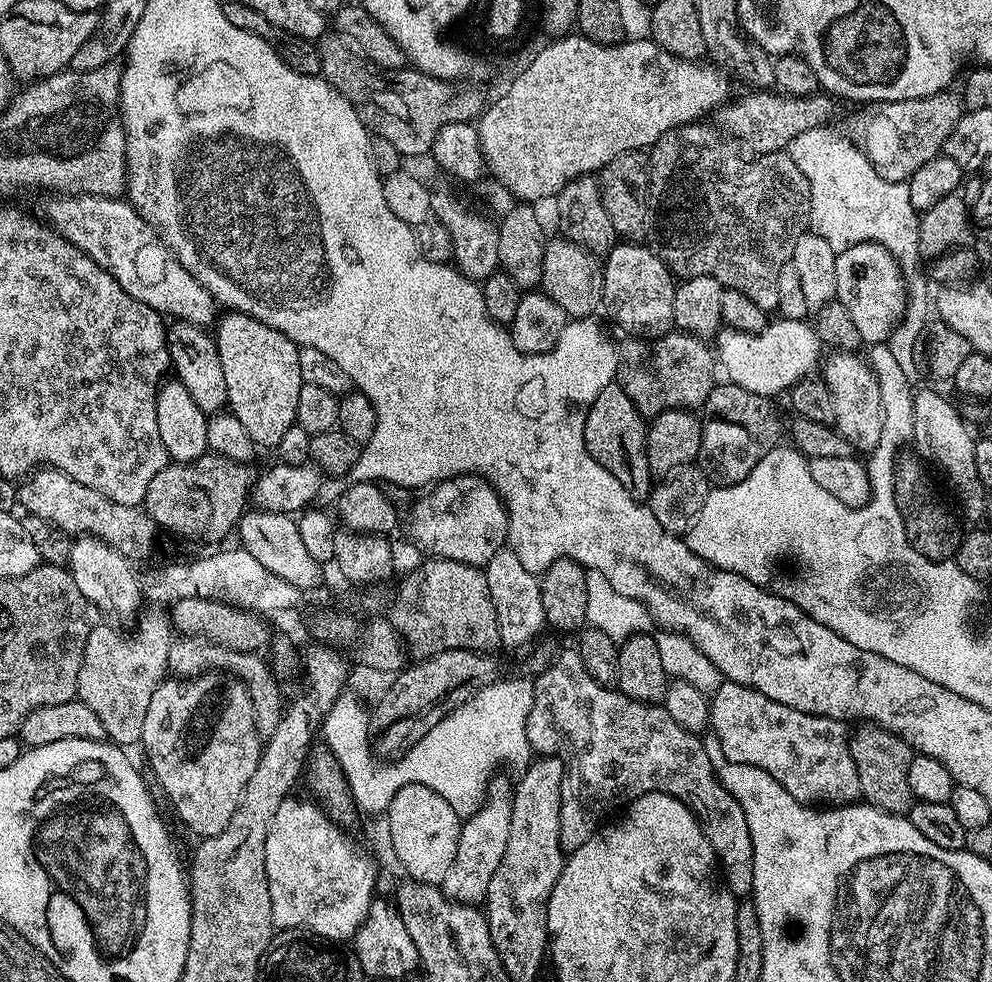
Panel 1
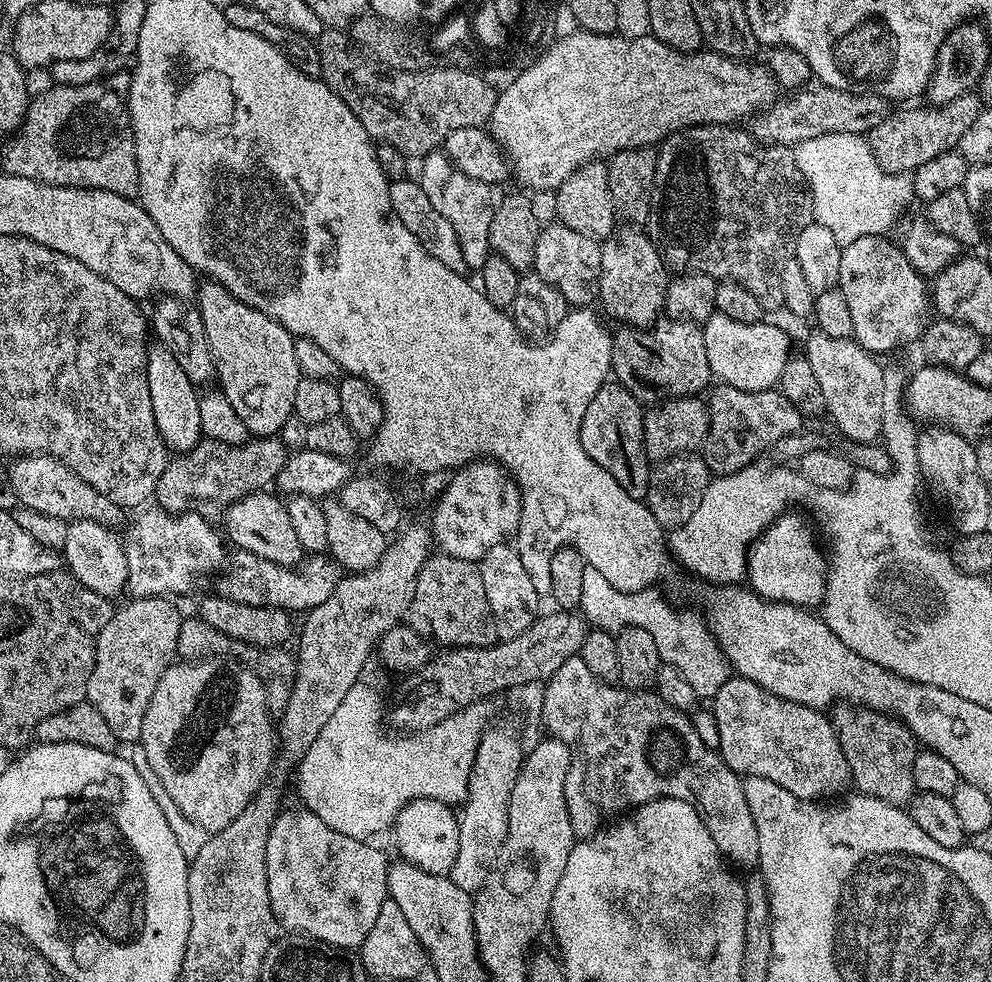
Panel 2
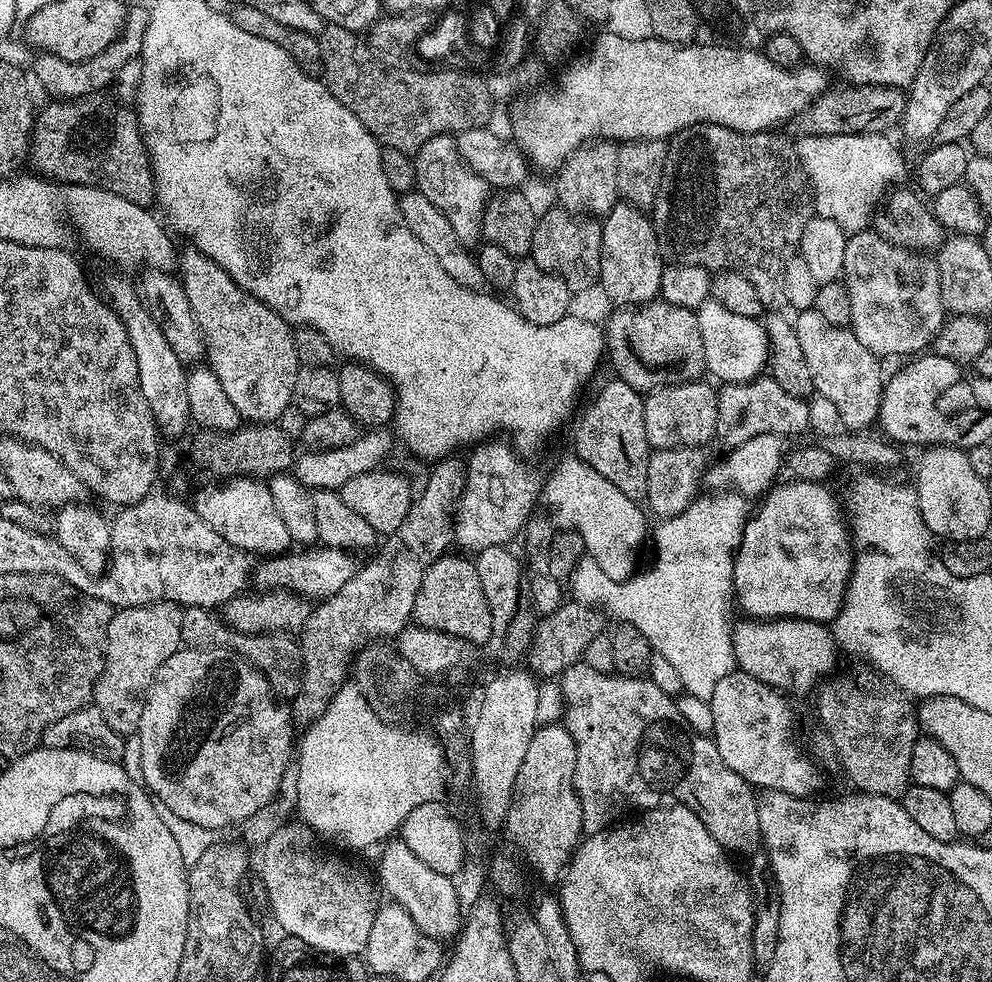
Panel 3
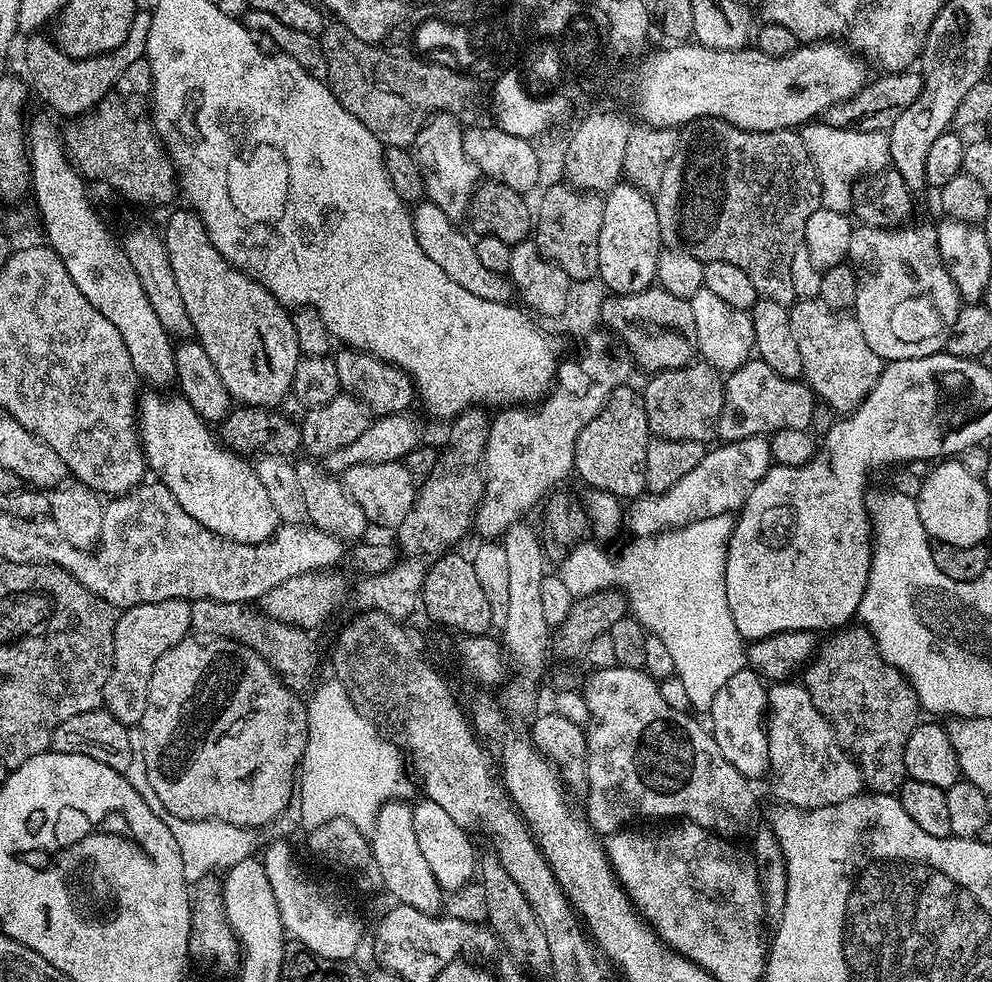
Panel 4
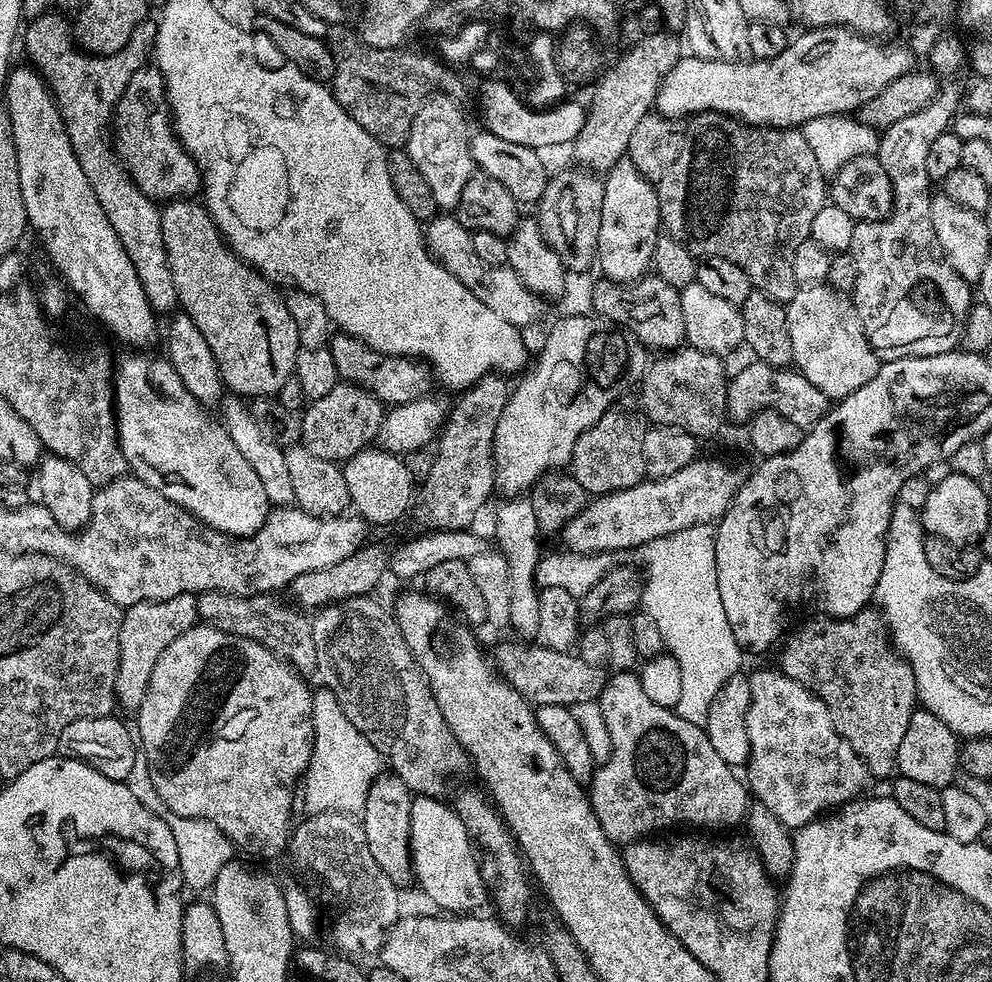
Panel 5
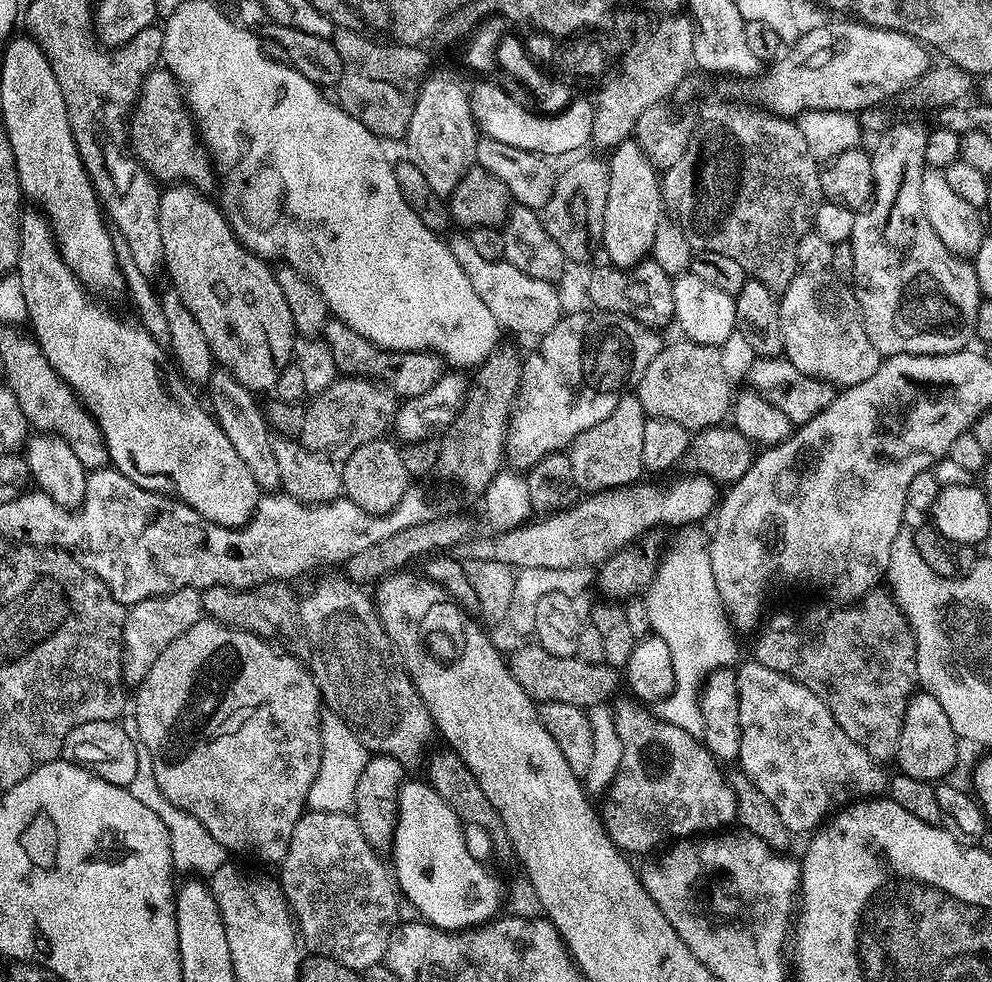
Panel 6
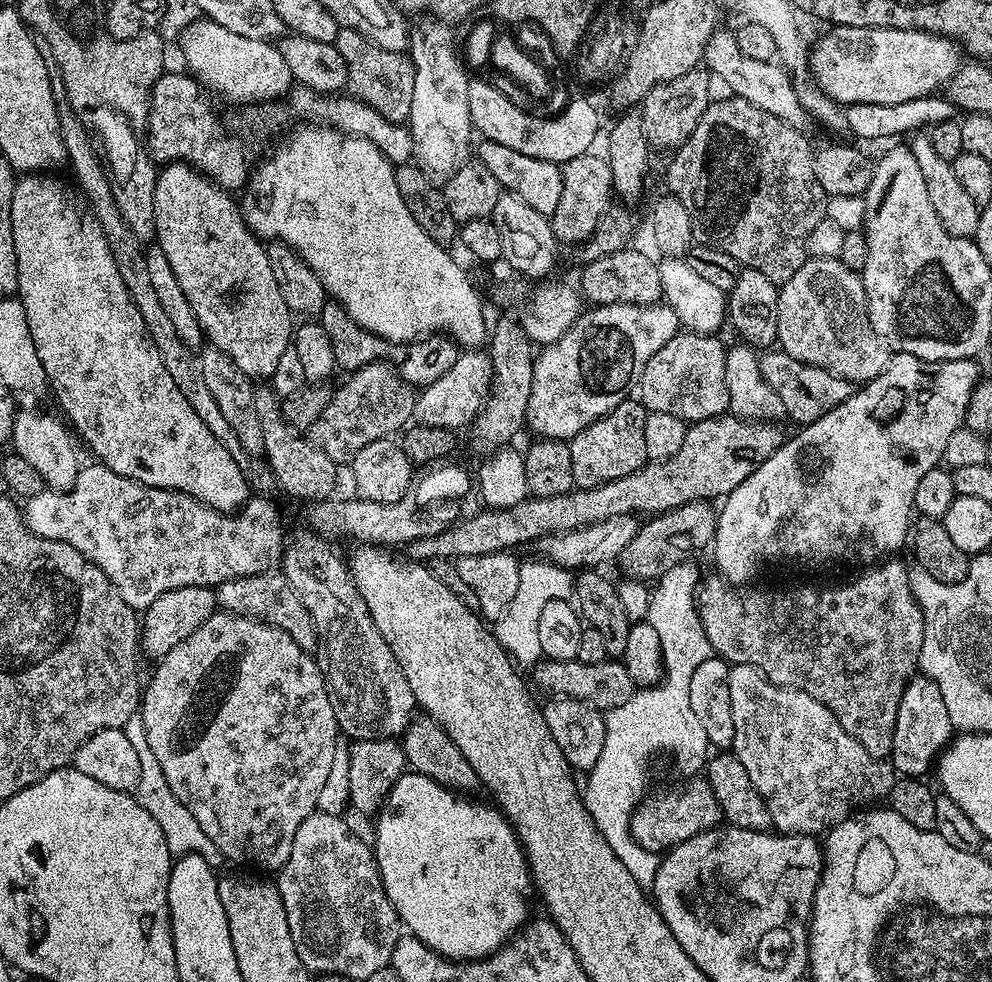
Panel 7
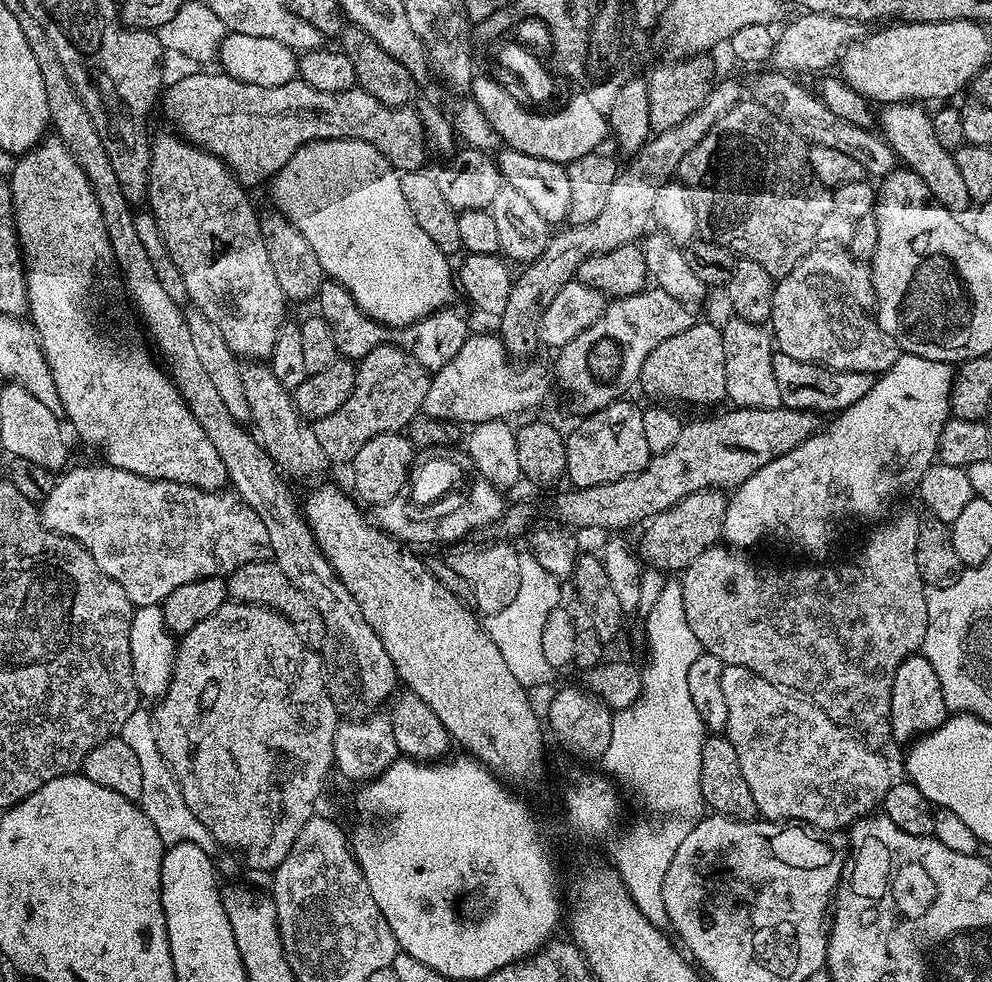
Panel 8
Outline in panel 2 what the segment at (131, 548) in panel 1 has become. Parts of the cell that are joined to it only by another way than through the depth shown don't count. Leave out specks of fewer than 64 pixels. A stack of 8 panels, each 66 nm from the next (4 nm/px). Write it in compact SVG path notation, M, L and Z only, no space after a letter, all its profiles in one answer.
M42 454L15 457L7 467L8 477L14 489L17 503L24 508L38 510L59 520L89 520L102 526L119 529L120 519L126 516L125 509L110 502L106 494L98 494L90 482L82 482L69 467L53 456Z

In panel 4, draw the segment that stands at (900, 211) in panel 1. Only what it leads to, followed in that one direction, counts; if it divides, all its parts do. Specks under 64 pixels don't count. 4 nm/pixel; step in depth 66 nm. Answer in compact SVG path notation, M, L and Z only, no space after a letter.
M809 122L799 129L802 142L810 154L820 179L820 199L823 207L847 213L852 207L852 189L857 180L869 174L880 174L890 164L890 144L887 132L838 130L823 122Z

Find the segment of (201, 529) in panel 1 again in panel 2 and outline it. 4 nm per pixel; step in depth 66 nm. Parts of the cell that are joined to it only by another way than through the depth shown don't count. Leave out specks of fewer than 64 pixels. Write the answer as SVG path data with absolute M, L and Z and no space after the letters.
M276 436L249 438L246 443L227 444L214 440L200 439L194 450L173 455L169 459L166 470L162 470L162 478L158 478L155 503L167 512L196 512L205 518L219 517L229 504L249 496L252 492L267 489L278 478L282 466L288 462L290 452Z

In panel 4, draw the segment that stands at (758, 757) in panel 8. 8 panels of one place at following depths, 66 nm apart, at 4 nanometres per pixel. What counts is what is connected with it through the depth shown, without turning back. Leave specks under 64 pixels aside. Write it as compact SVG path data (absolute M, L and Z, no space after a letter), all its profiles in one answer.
M776 682L767 689L768 691L768 711L766 713L766 731L768 734L768 755L766 759L766 768L772 772L772 792L777 796L781 805L789 808L821 808L822 806L834 806L838 802L846 802L846 798L854 798L865 791L864 779L858 770L858 766L852 761L851 756L836 743L836 736L832 733L832 727L826 722L826 718L816 709L810 694L804 689L803 683L796 682Z

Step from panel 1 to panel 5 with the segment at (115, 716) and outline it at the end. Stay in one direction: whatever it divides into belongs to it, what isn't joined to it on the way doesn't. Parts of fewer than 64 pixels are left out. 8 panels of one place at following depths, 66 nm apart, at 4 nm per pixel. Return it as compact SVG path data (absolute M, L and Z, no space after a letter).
M187 592L165 600L129 604L123 609L123 613L118 634L120 657L116 675L116 702L121 709L139 710L142 698L146 698L146 690L150 686L150 674L154 674L154 662L158 662L162 650L166 650L166 646L170 646L170 642L174 642L178 634L190 630L197 623L196 596Z

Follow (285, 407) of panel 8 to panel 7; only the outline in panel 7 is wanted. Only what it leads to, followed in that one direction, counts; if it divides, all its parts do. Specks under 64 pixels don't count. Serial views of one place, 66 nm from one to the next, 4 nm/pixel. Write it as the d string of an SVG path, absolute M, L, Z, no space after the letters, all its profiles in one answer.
M254 387L254 410L258 410L258 422L262 422L263 459L271 470L275 483L288 496L296 500L319 502L331 497L336 488L338 466L322 450L318 450L307 435L291 428L280 413L280 400L271 387Z

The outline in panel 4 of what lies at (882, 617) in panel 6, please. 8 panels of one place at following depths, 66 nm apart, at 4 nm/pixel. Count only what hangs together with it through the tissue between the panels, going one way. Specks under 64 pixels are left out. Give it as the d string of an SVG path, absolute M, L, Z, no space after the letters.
M845 626L825 635L803 672L804 689L832 727L836 743L858 766L865 789L895 793L908 775L906 742L922 716L912 683L885 662L863 626Z

